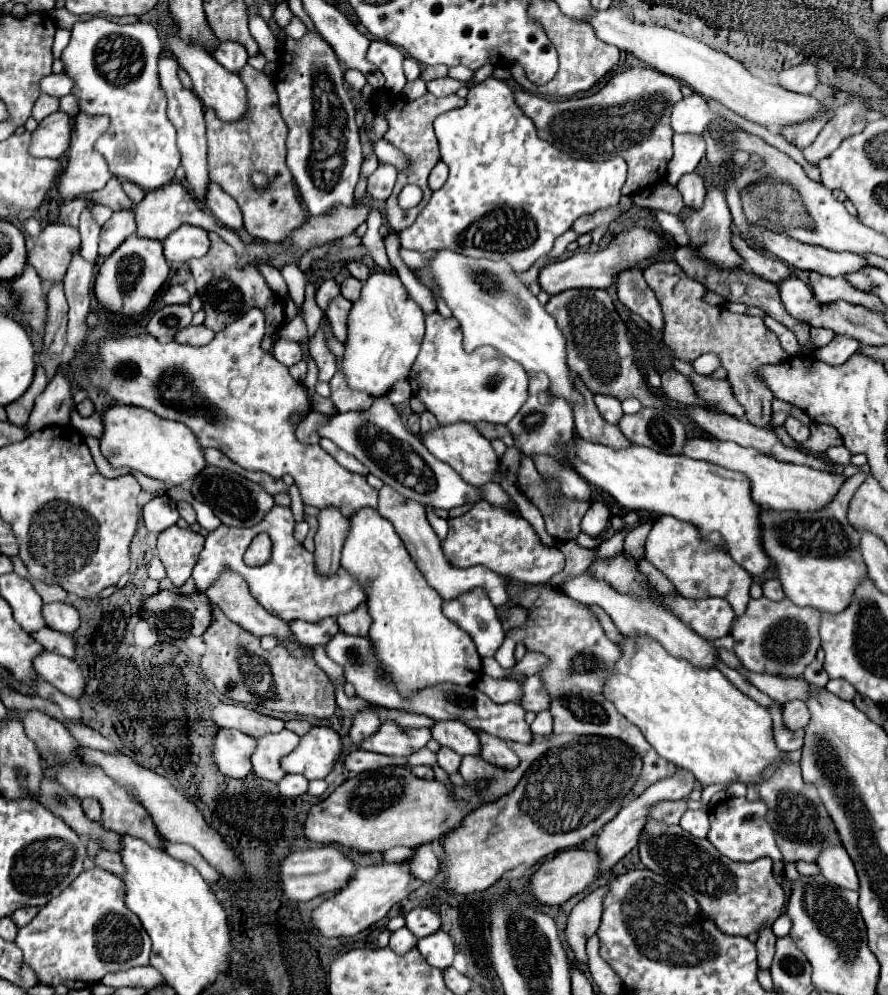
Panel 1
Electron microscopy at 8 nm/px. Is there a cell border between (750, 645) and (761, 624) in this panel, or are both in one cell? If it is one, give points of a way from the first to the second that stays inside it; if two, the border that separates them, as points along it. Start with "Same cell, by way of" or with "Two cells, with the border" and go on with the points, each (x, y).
Same cell, by way of (749, 634)

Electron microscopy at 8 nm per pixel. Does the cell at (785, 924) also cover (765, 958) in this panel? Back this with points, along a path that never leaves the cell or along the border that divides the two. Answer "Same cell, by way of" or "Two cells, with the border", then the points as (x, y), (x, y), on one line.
Two cells, with the border (771, 924), (773, 933), (778, 938)

